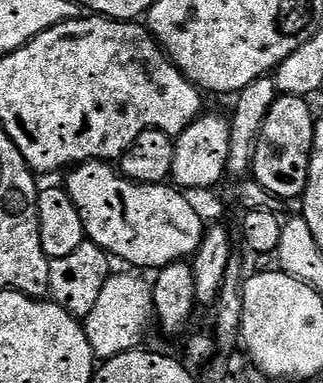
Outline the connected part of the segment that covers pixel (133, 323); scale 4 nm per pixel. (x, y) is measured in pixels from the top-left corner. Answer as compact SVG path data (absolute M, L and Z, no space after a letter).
M113 274L105 282L105 290L101 290L101 298L97 298L97 306L85 317L85 327L89 344L93 346L96 357L100 361L112 360L126 352L136 351L147 332L147 327L153 324L155 316L155 297L150 283L142 280L142 275L119 276Z

